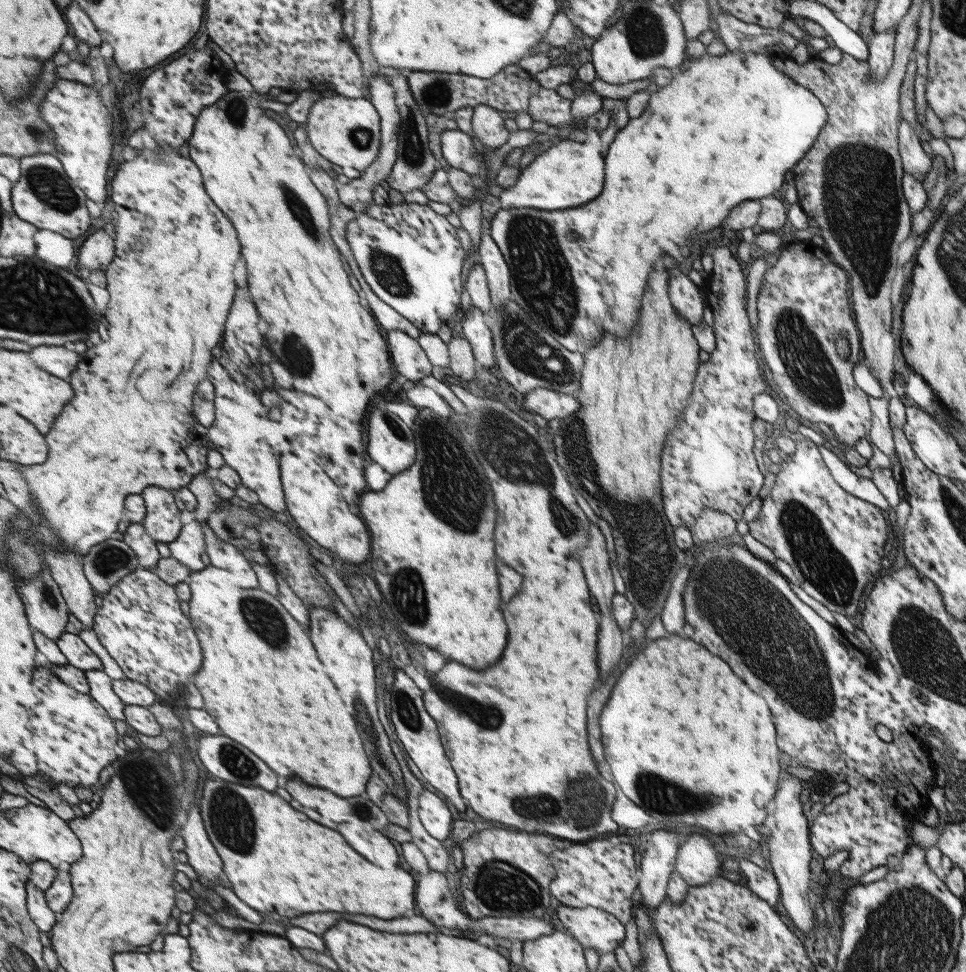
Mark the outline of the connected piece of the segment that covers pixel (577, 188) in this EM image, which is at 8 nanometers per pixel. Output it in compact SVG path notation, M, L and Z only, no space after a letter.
M566 140L536 155L536 160L521 171L514 184L503 188L502 196L498 198L504 208L530 206L540 210L564 211L589 204L601 196L604 188L604 154L600 148Z

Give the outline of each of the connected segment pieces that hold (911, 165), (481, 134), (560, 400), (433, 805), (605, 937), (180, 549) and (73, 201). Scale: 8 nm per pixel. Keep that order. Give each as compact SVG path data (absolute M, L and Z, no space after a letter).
M908 121L902 122L900 135L898 135L898 149L905 172L923 181L934 163L922 149L922 144L912 127Z
M484 104L474 107L471 120L471 137L476 137L483 146L498 148L508 142L510 132L504 126L504 118L494 107Z
M536 387L525 395L524 408L548 421L558 418L560 422L574 414L579 408L579 399L563 392Z
M423 790L419 796L419 820L430 836L446 840L453 827L452 812L447 803L435 793Z
M562 905L556 910L556 916L583 948L592 948L599 955L615 952L624 940L624 925L615 915L600 908L572 908Z
M195 519L185 524L180 538L170 544L173 558L196 572L206 568L206 562L204 562L204 554L208 552L206 530L204 530L206 523Z
M56 154L28 155L22 159L23 175L13 190L13 202L17 214L28 222L33 222L41 230L52 230L70 238L80 238L92 230L92 212L88 208L88 195L66 170L65 164Z

